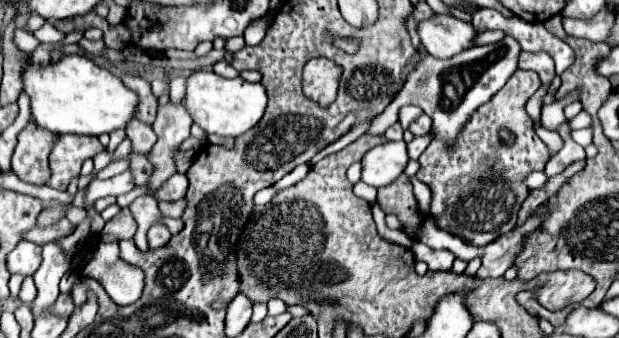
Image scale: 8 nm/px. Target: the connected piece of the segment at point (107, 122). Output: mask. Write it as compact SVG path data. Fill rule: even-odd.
M63 55L59 61L47 65L27 61L21 79L23 91L31 99L31 119L51 133L101 135L125 127L127 121L135 117L137 95L85 55Z

